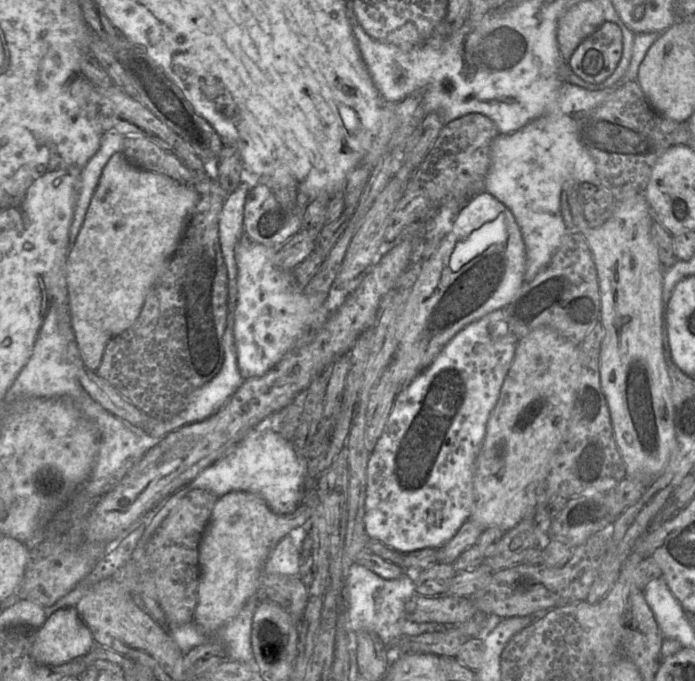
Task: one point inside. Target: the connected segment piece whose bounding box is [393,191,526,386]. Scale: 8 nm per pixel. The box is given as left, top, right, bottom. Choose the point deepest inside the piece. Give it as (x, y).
(442, 302)

